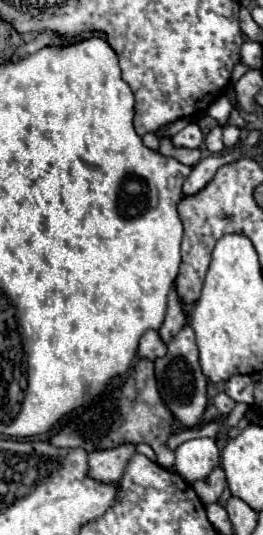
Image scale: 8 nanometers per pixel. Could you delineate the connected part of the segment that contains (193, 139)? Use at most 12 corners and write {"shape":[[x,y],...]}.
{"shape":[[190,122],[174,138],[176,146],[198,148],[204,140],[198,124]]}

